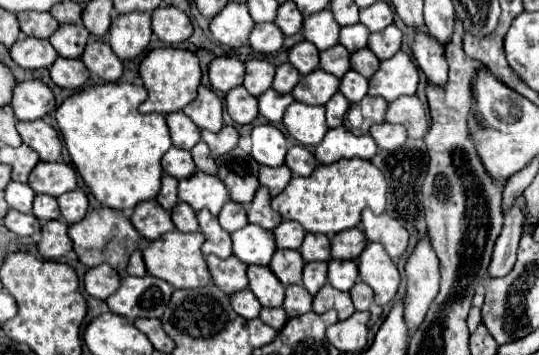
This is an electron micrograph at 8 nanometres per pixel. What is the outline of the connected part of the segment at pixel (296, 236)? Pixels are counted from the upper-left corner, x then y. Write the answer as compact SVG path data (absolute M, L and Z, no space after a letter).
M282 221L274 229L278 249L300 249L304 235L306 235L304 227L300 227L300 223L296 223L296 221Z

